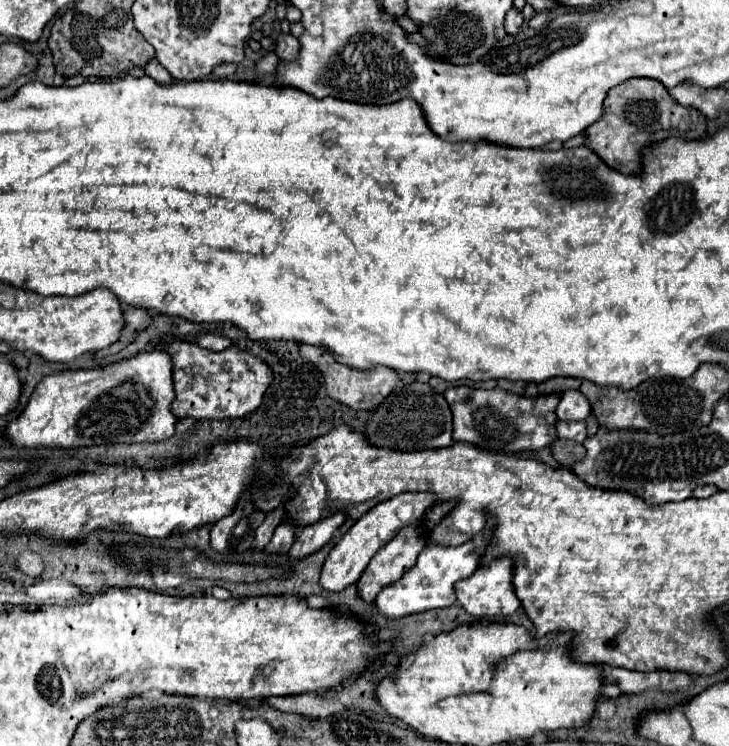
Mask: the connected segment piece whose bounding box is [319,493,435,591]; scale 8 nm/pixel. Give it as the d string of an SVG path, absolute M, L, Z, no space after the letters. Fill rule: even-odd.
M399 493L397 497L391 497L389 501L379 503L377 507L369 509L365 517L357 519L357 523L341 537L341 541L331 549L329 557L325 559L323 571L321 571L321 587L327 591L343 591L347 585L357 583L361 573L365 571L367 563L371 557L385 545L389 543L399 529L410 525L419 519L431 505L435 503L433 493Z

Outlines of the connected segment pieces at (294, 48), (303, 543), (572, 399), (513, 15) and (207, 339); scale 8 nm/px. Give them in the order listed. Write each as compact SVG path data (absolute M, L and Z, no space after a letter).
M279 33L275 39L275 53L279 59L293 61L299 53L299 39L289 33Z
M333 513L333 517L325 517L325 521L317 521L317 525L309 525L301 529L297 533L297 539L289 555L293 559L301 559L305 555L315 553L333 537L333 533L343 525L343 521L345 521L345 513Z
M569 389L561 395L561 401L557 405L557 419L561 421L585 421L591 413L589 401L585 395L577 389Z
M515 7L509 9L509 13L505 15L505 31L507 33L517 33L521 25L523 25L523 13Z
M201 335L197 339L197 343L205 349L211 349L211 351L223 351L231 345L231 339L223 337L223 335Z

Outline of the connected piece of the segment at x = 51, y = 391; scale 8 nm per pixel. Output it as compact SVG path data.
M153 349L105 367L49 375L33 391L23 415L7 425L7 439L15 447L85 447L169 439L177 425L171 413L175 399L171 365L165 349Z

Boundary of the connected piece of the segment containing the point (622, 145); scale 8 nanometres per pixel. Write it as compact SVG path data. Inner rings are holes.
M629 79L613 87L605 99L603 115L585 131L585 147L593 149L611 169L625 175L641 173L641 149L647 143L667 137L703 139L707 119L693 107L683 107L671 99L667 89L655 79Z

